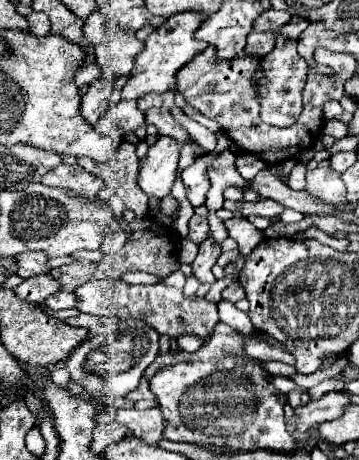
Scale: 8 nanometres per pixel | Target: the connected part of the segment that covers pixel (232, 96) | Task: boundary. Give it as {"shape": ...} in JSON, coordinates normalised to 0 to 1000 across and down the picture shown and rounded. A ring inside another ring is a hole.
{"shape":[[[577,102],[565,115],[554,115],[538,133],[526,133],[493,154],[493,198],[515,207],[515,220],[532,233],[543,233],[554,246],[616,267],[632,298],[655,307],[677,333],[705,333],[738,354],[783,354],[794,346],[822,346],[844,328],[866,324],[905,267],[900,224],[916,215],[950,215],[955,202],[955,172],[944,163],[916,167],[916,163],[877,159],[877,150],[861,150],[855,185],[844,193],[838,254],[811,276],[794,280],[755,276],[738,272],[721,254],[721,224],[710,215],[710,189],[699,180],[699,167],[721,146],[721,128],[677,120],[649,133],[610,133],[610,137],[599,133],[599,107]]]}

